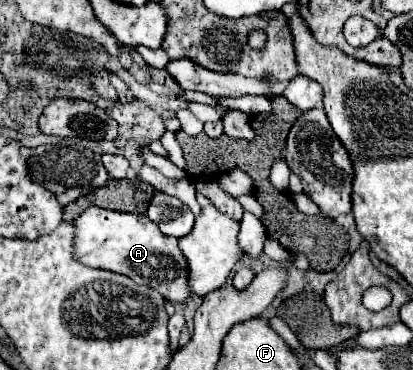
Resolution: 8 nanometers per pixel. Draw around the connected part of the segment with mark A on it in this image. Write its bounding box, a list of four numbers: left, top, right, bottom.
[72,206,190,302]

